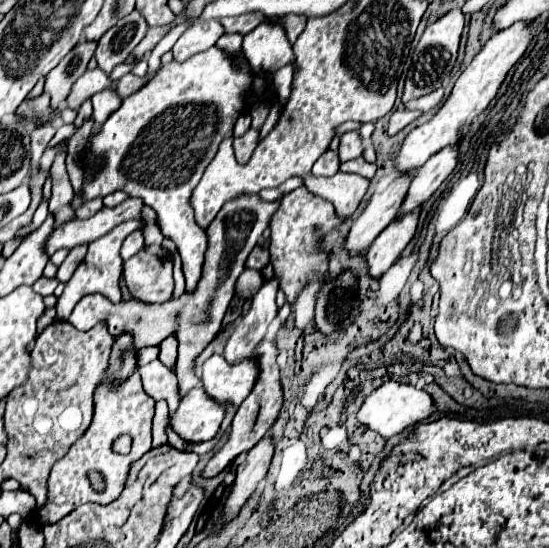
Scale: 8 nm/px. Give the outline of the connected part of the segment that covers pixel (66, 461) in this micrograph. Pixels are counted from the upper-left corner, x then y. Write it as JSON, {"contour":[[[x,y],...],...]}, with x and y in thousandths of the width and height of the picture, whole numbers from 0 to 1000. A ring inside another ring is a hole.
{"contour":[[[250,675],[220,704],[209,704],[209,701],[180,704],[177,715],[173,715],[173,755],[169,755],[166,777],[126,818],[126,825],[97,847],[89,876],[86,876],[86,916],[75,927],[64,927],[56,934],[56,949],[67,960],[100,956],[155,916],[173,916],[173,920],[191,923],[191,920],[202,920],[206,912],[213,912],[220,905],[224,891],[228,891],[239,847],[246,839],[253,839],[264,825],[275,821],[275,766],[279,766],[279,755],[282,755],[282,730],[260,712]],[[220,792],[235,792],[242,799],[239,832],[217,832],[217,828],[206,828],[206,821],[202,821],[206,803]],[[162,858],[180,858],[191,869],[191,883],[195,883],[191,898],[177,901],[177,898],[166,894],[166,887],[158,880],[158,861]]]}

